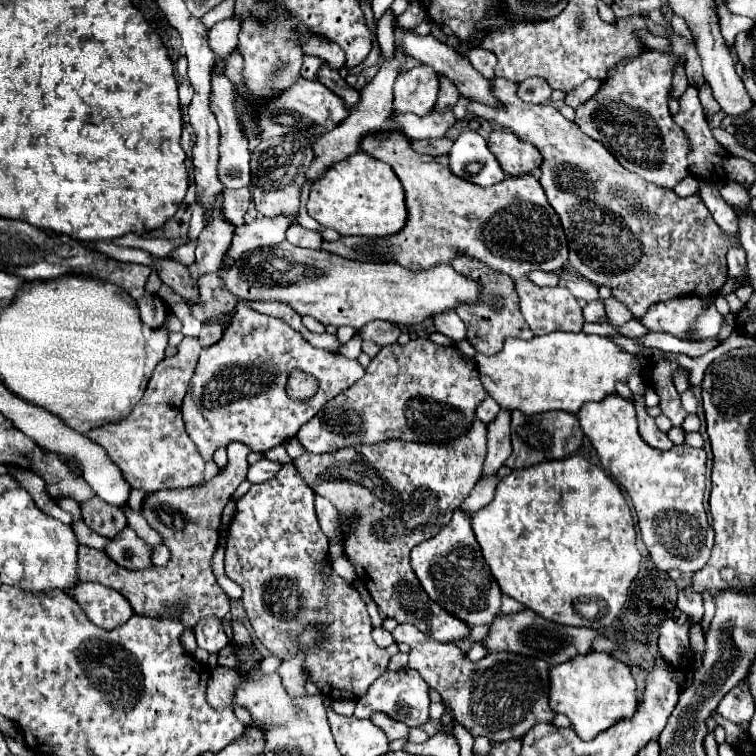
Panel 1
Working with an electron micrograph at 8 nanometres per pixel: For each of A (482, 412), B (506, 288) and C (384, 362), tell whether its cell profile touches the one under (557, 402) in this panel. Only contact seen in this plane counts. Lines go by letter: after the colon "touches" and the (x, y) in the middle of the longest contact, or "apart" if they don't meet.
A: touches (495, 401)
B: touches (501, 348)
C: touches (475, 367)

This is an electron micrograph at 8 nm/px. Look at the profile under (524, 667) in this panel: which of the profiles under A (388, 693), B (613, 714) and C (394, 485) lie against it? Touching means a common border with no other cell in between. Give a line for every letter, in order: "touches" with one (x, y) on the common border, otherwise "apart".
A: touches (420, 675)
B: touches (548, 692)
C: touches (423, 632)

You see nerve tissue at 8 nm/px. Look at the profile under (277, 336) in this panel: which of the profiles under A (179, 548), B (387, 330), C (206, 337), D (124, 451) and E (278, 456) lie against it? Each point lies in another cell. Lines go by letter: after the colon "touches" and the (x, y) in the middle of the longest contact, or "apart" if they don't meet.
A: touches (241, 443)
B: apart
C: touches (218, 339)
D: touches (182, 415)
E: touches (273, 447)

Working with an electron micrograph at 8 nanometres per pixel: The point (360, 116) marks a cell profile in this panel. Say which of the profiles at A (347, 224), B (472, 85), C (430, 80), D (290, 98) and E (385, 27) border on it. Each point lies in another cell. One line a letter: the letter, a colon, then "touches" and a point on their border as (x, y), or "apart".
A: touches (336, 163)
B: touches (402, 46)
C: touches (392, 93)
D: touches (335, 126)
E: touches (393, 53)

